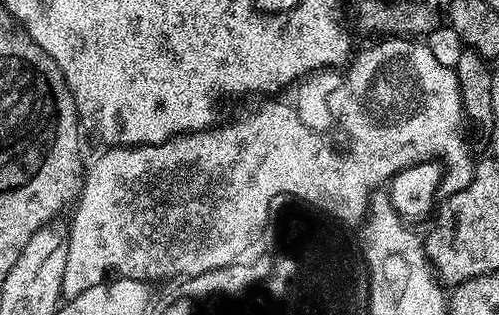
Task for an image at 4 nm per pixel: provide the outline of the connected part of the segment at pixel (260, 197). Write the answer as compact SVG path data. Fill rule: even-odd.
M383 37L378 42L380 42L379 47L367 47L360 55L358 52L346 64L345 70L339 73L344 73L344 75L327 73L319 77L324 77L324 79L319 79L316 83L300 82L298 85L284 90L278 97L271 97L260 102L263 104L256 111L251 111L248 115L233 120L232 123L223 121L216 126L207 128L205 131L191 131L188 135L175 135L171 139L166 139L164 143L145 143L137 147L113 147L104 150L104 155L92 167L90 164L86 168L83 189L80 191L79 198L73 207L75 216L72 217L71 223L69 222L63 295L74 297L81 294L85 289L104 282L108 278L107 271L113 270L114 267L119 270L116 272L125 273L128 279L142 279L144 281L175 279L174 281L179 281L184 277L209 273L213 269L221 269L229 265L249 265L253 261L262 259L265 255L265 252L263 252L263 235L268 234L265 209L268 205L268 199L271 199L272 195L280 195L281 197L292 195L295 199L304 199L305 202L320 207L318 210L322 214L339 219L340 224L356 223L356 225L359 225L366 220L369 214L371 197L376 190L382 188L395 175L415 163L434 160L441 164L442 175L438 190L440 200L445 200L464 189L473 177L476 160L471 159L472 148L469 146L469 139L465 134L463 106L461 105L461 93L457 85L455 68L441 65L441 61L437 61L433 57L433 53L429 53L426 42L416 41L411 37ZM315 94L319 94L320 101L324 103L323 111L328 115L328 119L311 120L311 95Z

